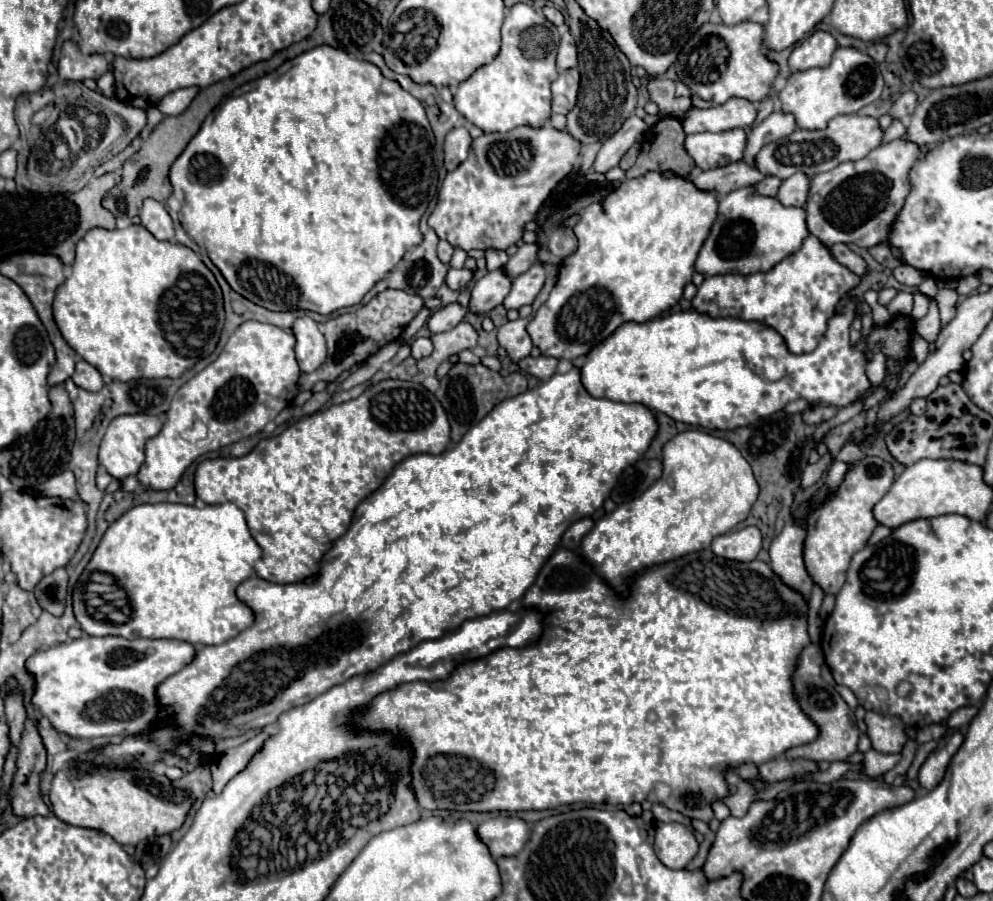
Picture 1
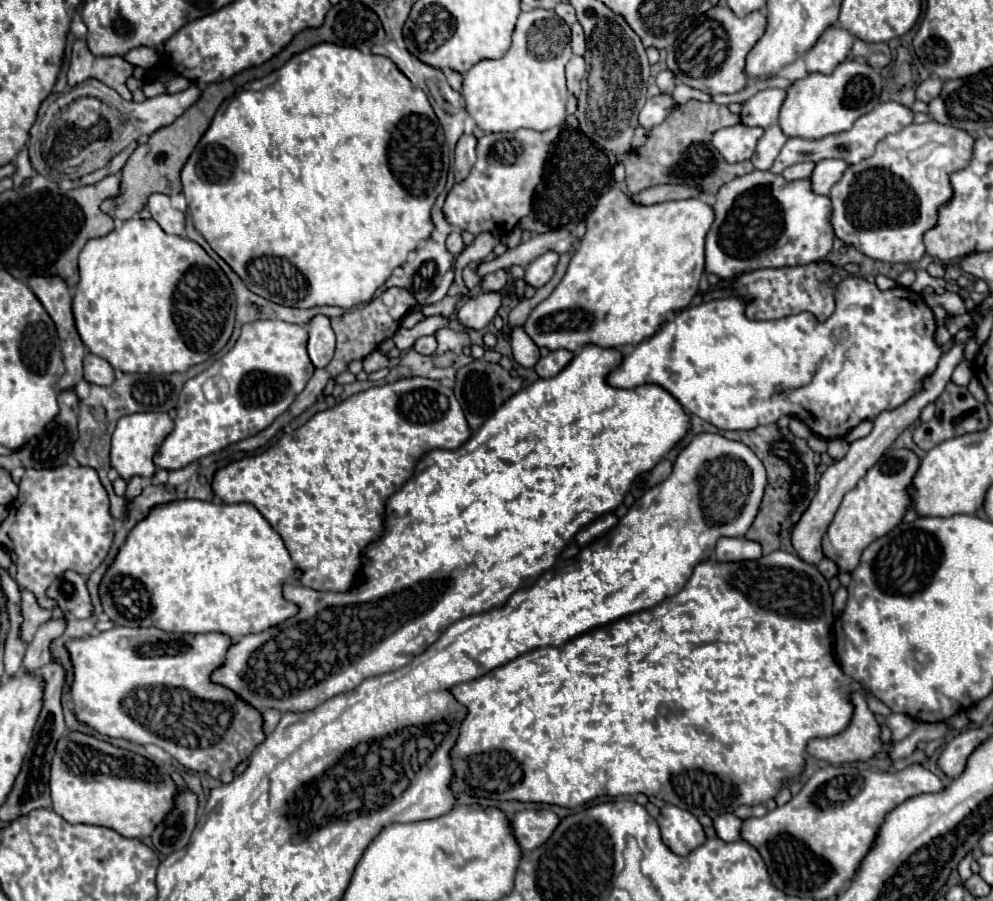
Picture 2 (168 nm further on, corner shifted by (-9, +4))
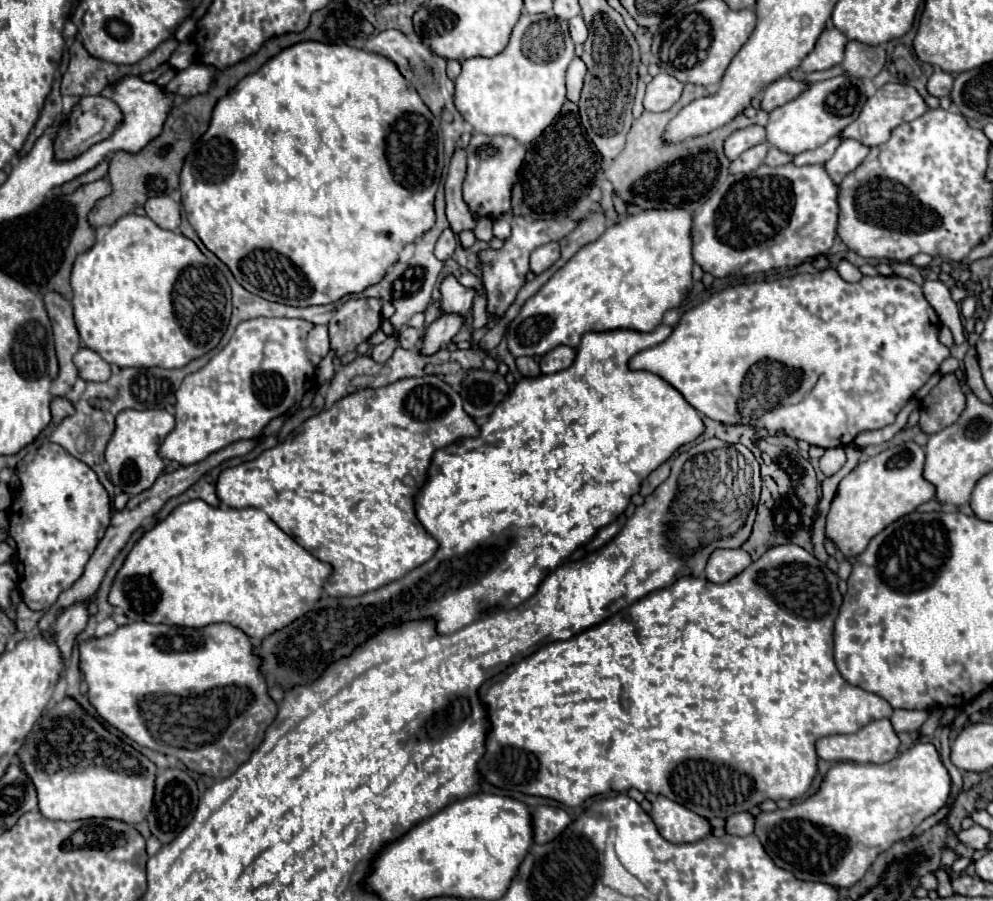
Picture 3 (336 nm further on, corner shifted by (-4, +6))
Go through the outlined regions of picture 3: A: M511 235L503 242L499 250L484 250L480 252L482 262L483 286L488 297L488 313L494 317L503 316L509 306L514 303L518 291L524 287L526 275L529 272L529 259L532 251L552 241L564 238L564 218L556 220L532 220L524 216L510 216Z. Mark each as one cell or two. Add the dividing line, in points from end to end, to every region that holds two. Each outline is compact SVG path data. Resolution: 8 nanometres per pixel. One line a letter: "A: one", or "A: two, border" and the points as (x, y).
A: one

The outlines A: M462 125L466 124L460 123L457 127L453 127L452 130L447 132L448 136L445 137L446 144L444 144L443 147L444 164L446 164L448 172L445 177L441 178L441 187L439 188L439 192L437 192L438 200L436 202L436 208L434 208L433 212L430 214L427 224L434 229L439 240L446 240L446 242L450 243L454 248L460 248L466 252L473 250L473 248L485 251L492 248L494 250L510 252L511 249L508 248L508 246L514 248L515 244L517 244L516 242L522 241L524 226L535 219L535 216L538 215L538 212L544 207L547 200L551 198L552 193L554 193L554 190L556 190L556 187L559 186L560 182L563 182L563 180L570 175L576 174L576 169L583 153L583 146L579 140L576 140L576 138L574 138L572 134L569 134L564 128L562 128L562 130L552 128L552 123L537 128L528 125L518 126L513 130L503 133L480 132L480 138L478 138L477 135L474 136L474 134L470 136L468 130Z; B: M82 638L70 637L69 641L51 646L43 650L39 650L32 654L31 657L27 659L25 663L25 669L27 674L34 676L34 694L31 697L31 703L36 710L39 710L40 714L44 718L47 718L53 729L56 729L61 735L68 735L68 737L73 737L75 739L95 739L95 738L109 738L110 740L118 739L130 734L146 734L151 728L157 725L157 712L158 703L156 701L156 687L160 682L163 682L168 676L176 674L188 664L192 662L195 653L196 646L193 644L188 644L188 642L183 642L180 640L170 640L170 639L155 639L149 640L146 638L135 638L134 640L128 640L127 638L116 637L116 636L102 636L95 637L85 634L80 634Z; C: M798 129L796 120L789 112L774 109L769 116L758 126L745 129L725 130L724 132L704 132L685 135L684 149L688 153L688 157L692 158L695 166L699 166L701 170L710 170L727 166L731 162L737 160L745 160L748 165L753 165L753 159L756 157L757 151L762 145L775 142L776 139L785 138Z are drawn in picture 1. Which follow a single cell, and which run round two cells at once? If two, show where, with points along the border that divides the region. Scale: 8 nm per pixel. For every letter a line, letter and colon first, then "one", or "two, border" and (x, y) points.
A: two, border (474, 136), (465, 158), (448, 171)
B: one
C: two, border (747, 130), (746, 144), (742, 154), (743, 158)

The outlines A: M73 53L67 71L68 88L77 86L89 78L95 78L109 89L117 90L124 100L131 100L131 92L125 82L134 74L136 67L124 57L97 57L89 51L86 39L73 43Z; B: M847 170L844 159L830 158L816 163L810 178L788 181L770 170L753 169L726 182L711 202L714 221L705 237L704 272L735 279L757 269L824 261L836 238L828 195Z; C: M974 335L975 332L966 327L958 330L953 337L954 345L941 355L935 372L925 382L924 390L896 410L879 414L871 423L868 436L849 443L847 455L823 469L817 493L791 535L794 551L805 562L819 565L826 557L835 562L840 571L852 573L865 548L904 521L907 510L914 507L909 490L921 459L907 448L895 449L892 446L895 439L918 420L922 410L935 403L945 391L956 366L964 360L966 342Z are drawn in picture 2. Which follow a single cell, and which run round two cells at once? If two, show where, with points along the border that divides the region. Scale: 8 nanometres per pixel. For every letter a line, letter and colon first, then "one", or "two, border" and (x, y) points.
A: one
B: two, border (810, 178), (811, 187), (817, 193), (827, 195)
C: two, border (891, 448), (883, 454), (841, 499), (821, 539), (821, 549), (824, 556)

